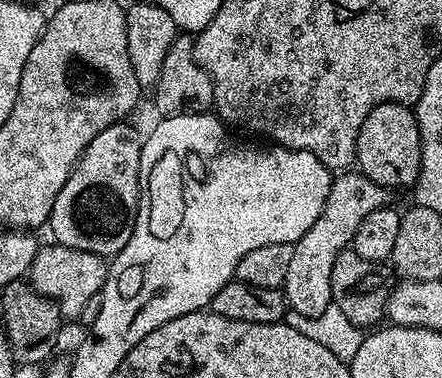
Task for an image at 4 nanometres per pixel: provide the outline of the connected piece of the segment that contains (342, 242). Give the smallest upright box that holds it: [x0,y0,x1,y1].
[281,169,392,319]

